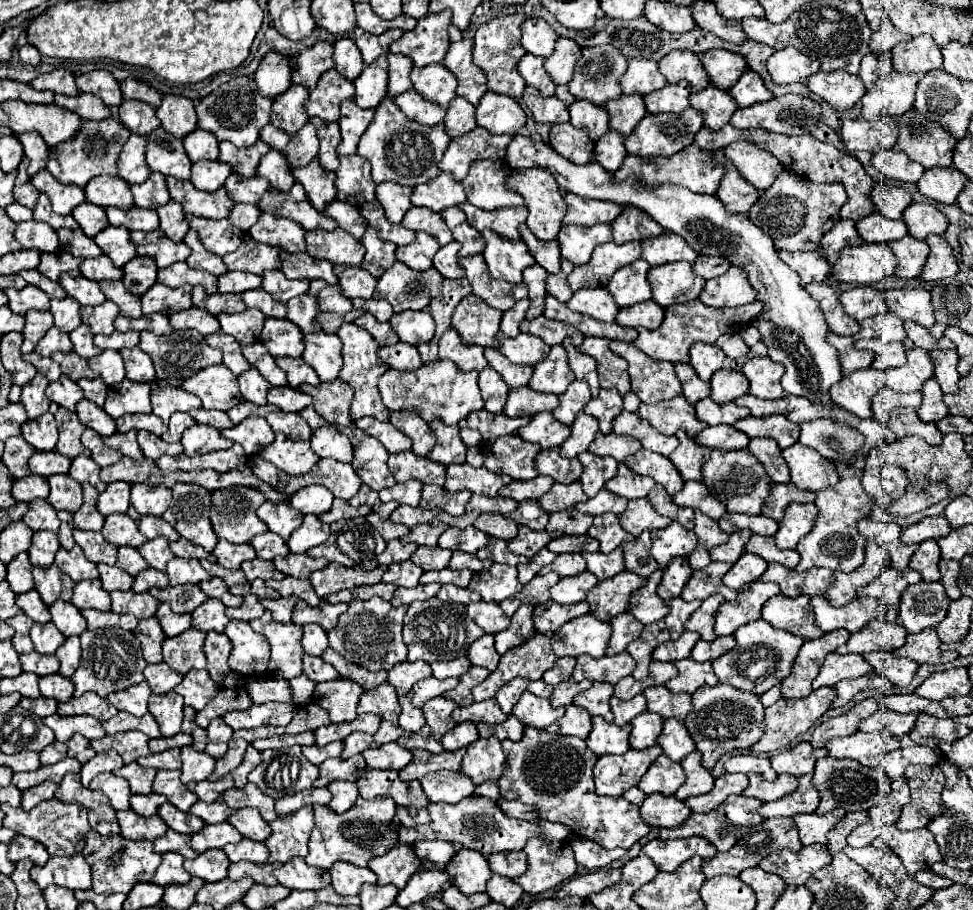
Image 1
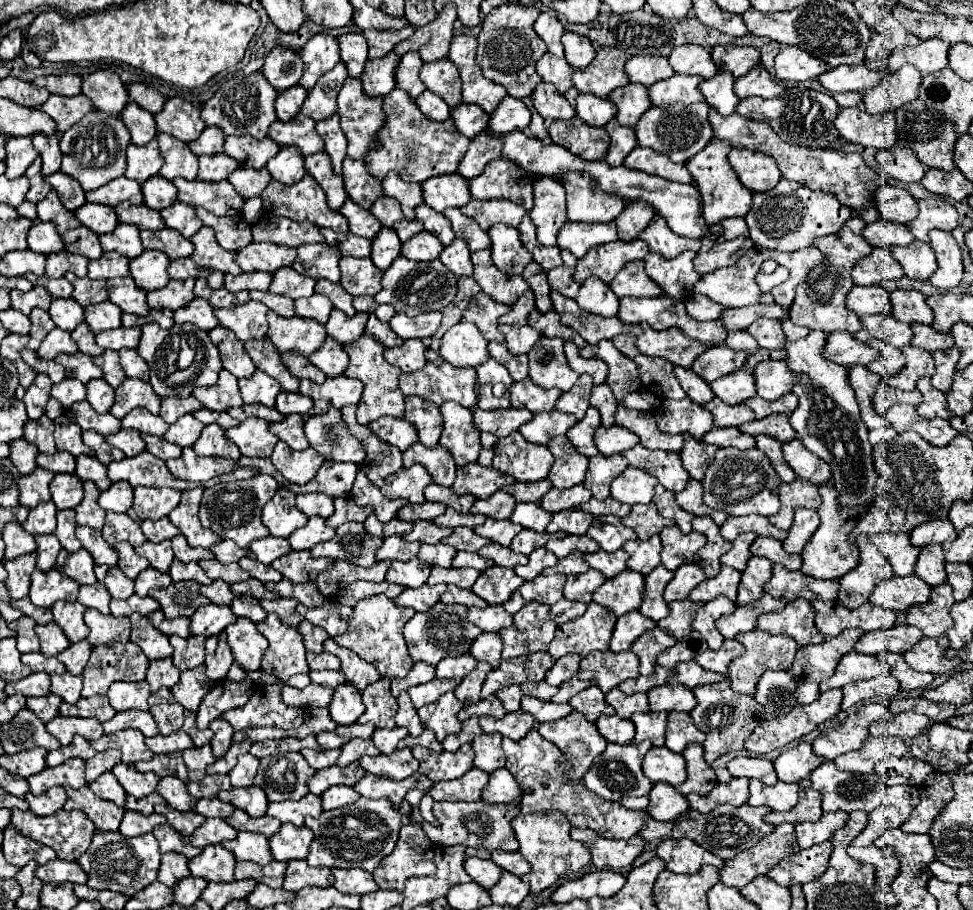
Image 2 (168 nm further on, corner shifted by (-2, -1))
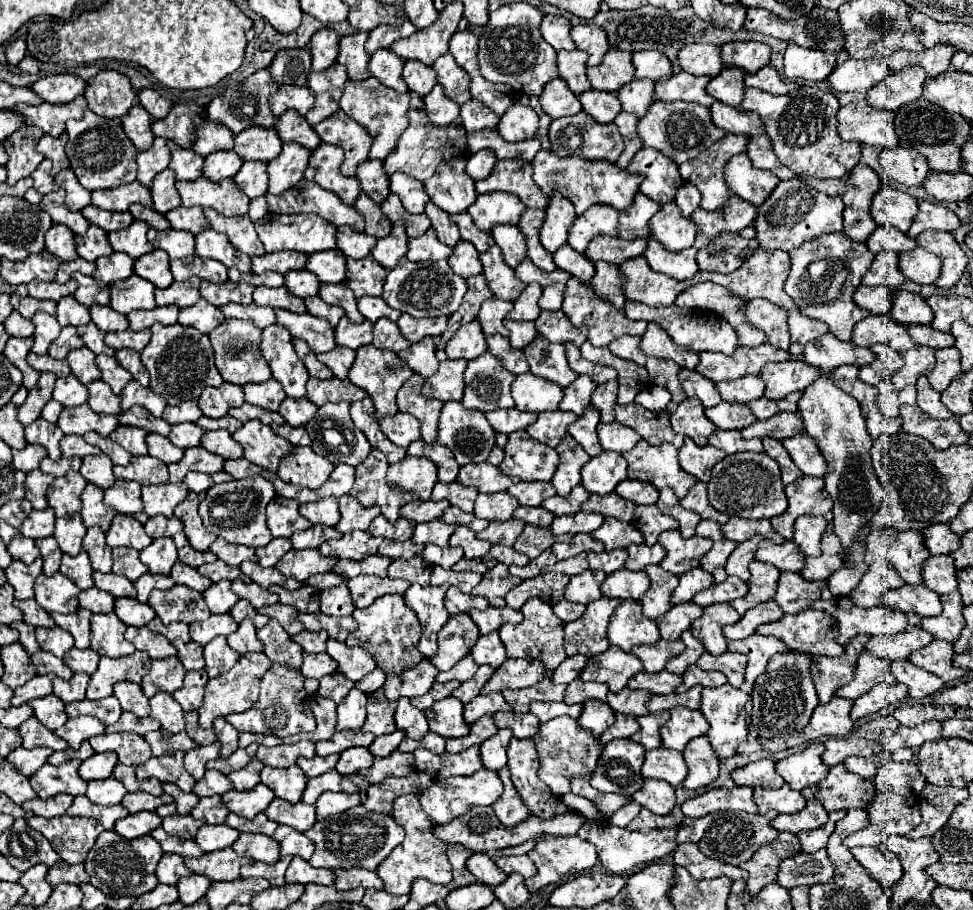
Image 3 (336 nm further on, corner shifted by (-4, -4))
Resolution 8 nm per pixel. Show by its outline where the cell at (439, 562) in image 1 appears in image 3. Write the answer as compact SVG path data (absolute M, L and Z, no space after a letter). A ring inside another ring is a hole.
M427 544L427 546L419 552L419 556L421 556L423 560L431 562L431 564L441 566L441 568L451 568L455 562L459 562L459 560L463 558L463 550L461 550L461 548L451 548L451 546L439 548L439 546L435 546L435 544Z

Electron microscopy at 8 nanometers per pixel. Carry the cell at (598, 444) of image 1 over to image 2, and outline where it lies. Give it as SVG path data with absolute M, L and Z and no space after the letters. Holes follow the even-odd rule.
M599 427L595 431L595 445L599 449L599 453L603 455L615 455L615 453L623 453L631 447L635 447L639 443L639 439L635 437L635 433L631 433L629 429L623 427Z

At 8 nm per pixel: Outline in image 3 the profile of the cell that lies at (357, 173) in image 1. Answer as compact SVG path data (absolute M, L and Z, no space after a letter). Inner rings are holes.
M365 160L357 168L357 178L361 180L363 192L377 204L389 196L389 176L385 174L381 160Z

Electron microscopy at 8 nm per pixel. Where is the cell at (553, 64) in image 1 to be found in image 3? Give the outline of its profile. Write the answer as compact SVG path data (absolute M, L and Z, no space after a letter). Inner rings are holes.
M579 24L579 26L575 26L571 30L571 38L573 38L573 42L577 44L579 50L589 52L587 66L597 66L601 62L601 58L605 56L605 52L609 50L605 30L601 30L595 24Z

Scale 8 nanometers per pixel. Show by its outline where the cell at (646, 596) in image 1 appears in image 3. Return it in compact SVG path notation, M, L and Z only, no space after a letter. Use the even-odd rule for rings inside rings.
M647 566L645 572L651 578L651 588L641 598L643 612L651 620L659 620L671 608L671 594L677 588L679 578L671 572L665 572L661 566Z

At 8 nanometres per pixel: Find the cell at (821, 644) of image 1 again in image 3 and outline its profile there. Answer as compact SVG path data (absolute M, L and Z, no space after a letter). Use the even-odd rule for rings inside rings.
M869 636L853 638L853 642L849 642L845 646L845 652L837 658L813 656L811 674L813 674L815 686L817 686L819 704L827 704L833 698L837 688L841 688L853 680L857 658L865 650L867 640L869 640Z

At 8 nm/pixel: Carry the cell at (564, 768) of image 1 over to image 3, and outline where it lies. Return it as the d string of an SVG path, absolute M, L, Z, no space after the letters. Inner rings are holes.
M511 738L507 748L507 768L511 772L511 780L521 794L523 802L531 810L531 814L539 818L553 818L557 814L569 812L569 808L555 796L545 782L539 780L539 756L533 740L517 740Z

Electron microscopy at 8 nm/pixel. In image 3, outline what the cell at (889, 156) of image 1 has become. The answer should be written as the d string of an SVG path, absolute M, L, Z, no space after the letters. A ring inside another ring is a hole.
M891 148L881 152L881 166L901 186L921 186L925 176L929 174L929 166L917 150Z

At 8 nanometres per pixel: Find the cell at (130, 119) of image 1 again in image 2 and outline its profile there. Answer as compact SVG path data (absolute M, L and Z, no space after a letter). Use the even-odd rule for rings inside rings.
M127 103L127 107L121 111L121 119L125 127L131 133L131 141L135 145L145 145L157 135L155 119L149 111L139 107L137 103Z

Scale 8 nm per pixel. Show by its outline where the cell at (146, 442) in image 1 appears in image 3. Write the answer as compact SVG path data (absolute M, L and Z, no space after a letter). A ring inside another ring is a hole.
M147 434L147 446L149 446L149 454L153 458L159 458L161 462L165 464L171 464L171 462L179 462L183 458L183 450L173 446L169 442L169 438L161 436L161 434Z

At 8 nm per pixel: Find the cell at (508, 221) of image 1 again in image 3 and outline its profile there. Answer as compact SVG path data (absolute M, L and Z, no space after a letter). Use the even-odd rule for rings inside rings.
M489 192L479 194L475 204L469 206L469 214L477 228L489 232L497 224L517 224L525 204L509 192Z

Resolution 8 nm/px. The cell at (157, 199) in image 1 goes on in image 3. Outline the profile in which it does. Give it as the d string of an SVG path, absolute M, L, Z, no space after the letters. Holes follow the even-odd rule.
M169 168L153 178L151 192L153 192L153 208L161 214L167 214L169 210L181 206L181 198L175 188L175 174Z

